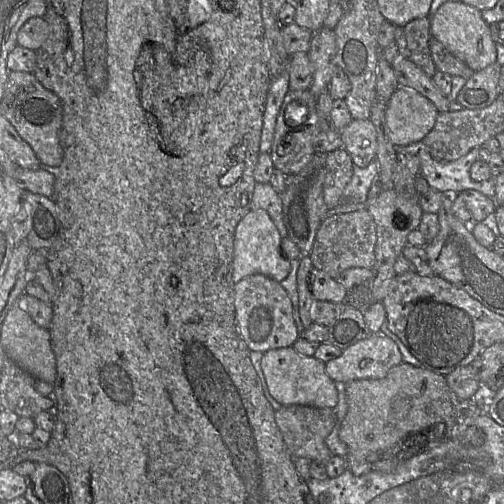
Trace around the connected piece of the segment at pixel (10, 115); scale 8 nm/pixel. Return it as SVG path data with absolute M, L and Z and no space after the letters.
M10 71L2 98L2 113L31 147L41 167L49 172L57 169L63 160L59 139L63 112L58 96L44 88L33 73Z

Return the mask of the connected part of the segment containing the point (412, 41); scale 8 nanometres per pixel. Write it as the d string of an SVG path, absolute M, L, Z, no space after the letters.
M414 19L407 23L403 30L406 38L406 47L402 54L431 78L437 70L432 60L429 46L431 39L430 19Z

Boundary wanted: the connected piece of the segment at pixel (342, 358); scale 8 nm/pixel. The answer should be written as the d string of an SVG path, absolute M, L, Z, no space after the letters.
M376 334L343 350L340 356L325 363L325 370L335 383L345 384L358 379L383 378L392 367L401 363L402 356L397 345L390 338Z

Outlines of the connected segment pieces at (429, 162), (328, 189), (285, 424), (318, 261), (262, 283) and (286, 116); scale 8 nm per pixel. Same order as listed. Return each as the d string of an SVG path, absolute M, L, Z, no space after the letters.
M423 142L398 147L397 155L413 155L420 161L420 175L429 187L442 194L458 194L465 190L474 190L494 199L494 180L474 182L470 177L470 168L477 160L480 148L475 148L465 156L453 162L437 162L429 154Z
M337 149L326 156L326 174L323 183L323 198L328 208L335 207L353 175L353 164L348 153Z
M283 406L275 413L275 421L292 458L305 457L310 461L325 464L333 456L326 444L326 438L336 425L336 415L333 409Z
M361 208L355 212L326 218L317 231L309 258L314 269L335 279L340 273L350 268L371 269L374 264L375 244L375 223L367 208Z
M261 274L243 278L234 285L234 305L237 330L250 351L292 347L300 337L291 301L279 282Z
M308 90L291 91L285 95L277 116L270 156L275 169L283 172L286 177L298 174L315 156L314 140L320 132L316 98Z

